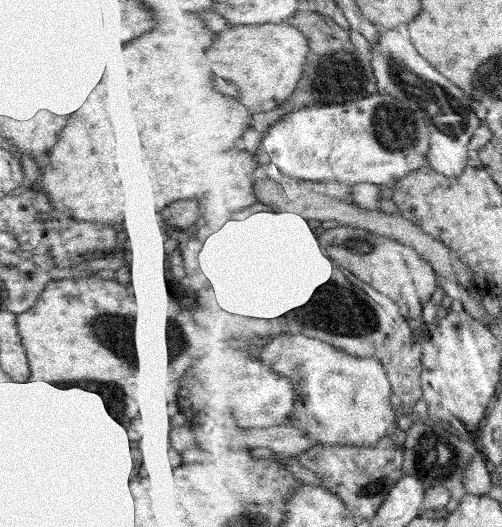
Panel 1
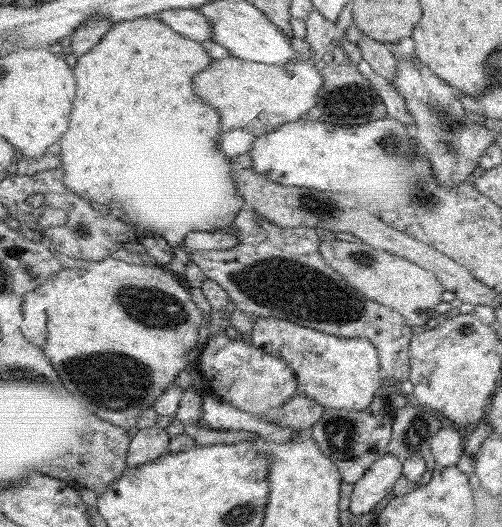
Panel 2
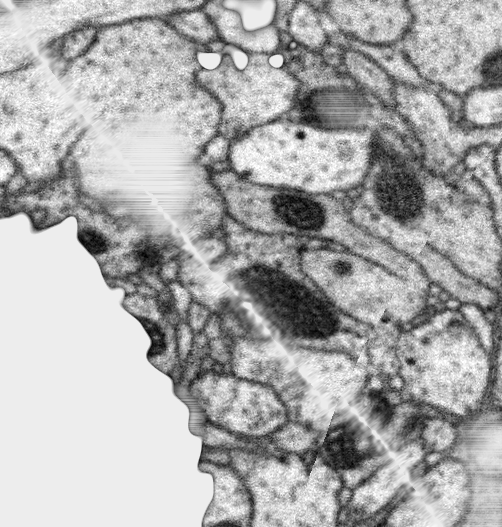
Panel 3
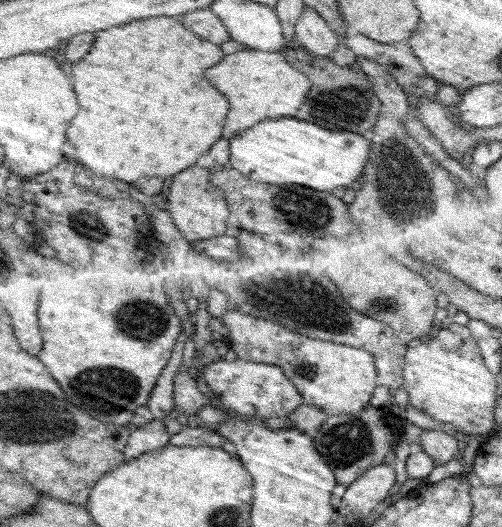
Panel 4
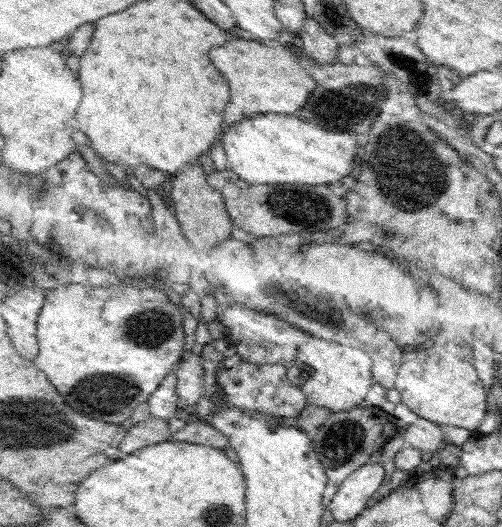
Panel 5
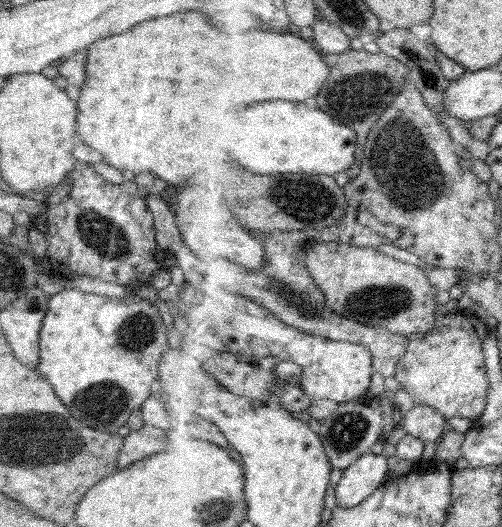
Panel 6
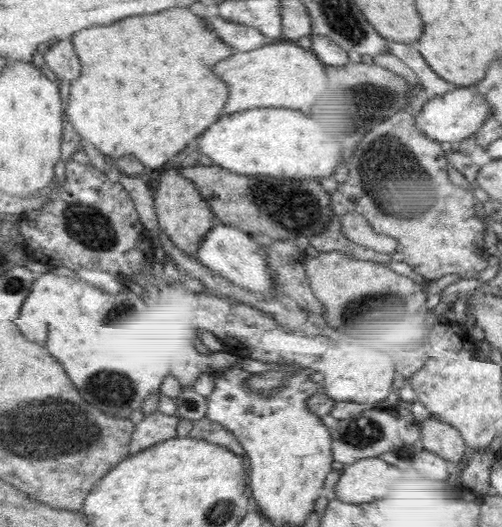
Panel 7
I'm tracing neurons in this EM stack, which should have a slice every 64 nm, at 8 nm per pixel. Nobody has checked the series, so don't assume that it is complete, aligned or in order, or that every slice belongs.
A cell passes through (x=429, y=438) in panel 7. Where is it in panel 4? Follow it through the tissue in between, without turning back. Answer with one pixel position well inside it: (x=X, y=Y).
(x=444, y=448)

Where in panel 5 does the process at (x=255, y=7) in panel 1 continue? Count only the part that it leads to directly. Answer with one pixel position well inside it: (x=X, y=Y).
(x=256, y=12)

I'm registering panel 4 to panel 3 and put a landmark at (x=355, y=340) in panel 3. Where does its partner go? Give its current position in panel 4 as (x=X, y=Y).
(x=372, y=338)

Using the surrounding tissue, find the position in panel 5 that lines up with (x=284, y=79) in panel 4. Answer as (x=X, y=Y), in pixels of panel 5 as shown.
(x=282, y=75)

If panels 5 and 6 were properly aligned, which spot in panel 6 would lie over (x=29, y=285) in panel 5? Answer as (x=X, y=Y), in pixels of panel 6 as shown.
(x=31, y=295)

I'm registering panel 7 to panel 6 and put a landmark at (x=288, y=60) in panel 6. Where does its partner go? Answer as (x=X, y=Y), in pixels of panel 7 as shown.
(x=281, y=70)

